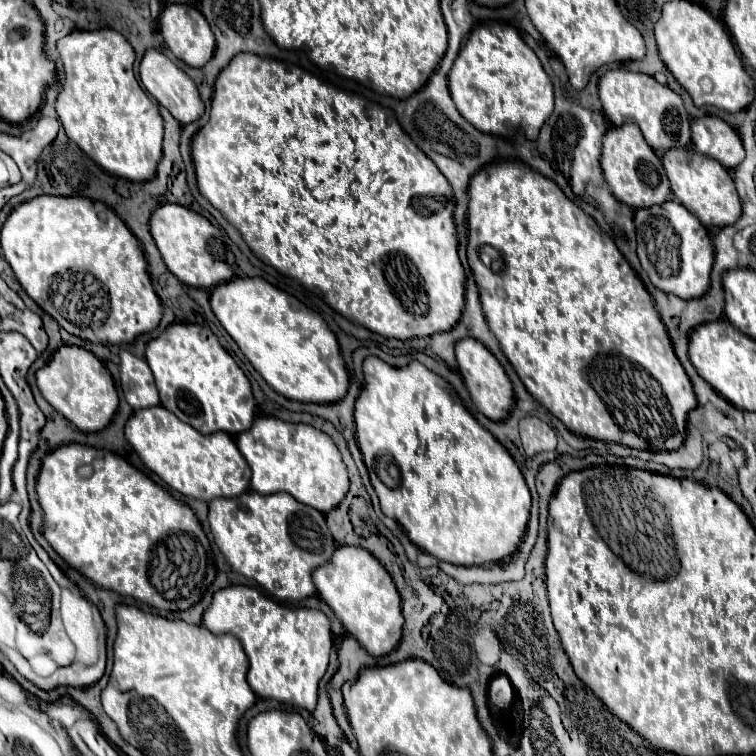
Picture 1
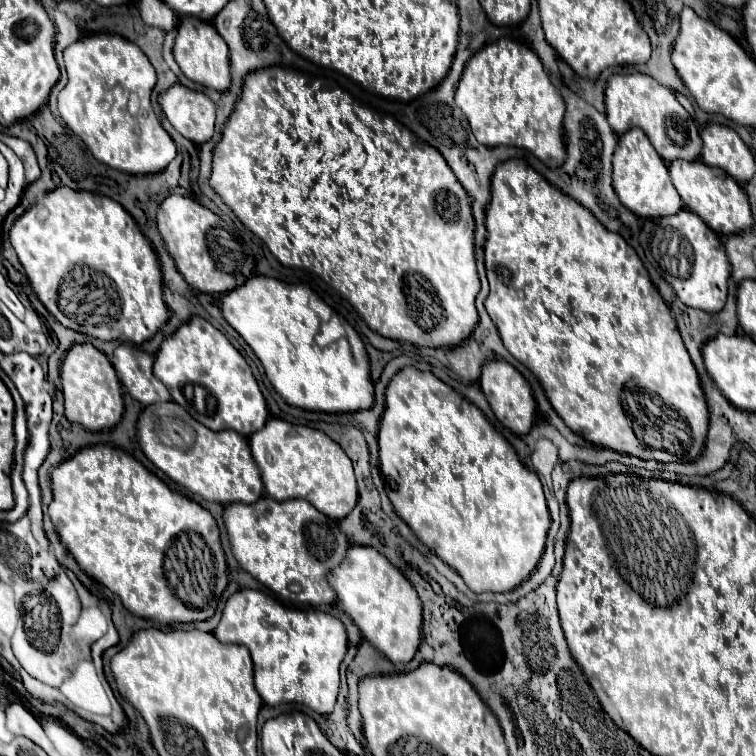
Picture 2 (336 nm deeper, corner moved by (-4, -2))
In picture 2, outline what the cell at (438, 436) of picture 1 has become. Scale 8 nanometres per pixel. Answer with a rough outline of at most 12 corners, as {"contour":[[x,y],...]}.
{"contour":[[429,371],[387,387],[397,515],[475,593],[545,551],[539,477]]}

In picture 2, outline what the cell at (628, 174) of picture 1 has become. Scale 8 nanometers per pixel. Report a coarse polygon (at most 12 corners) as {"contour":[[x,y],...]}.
{"contour":[[639,127],[619,135],[613,187],[637,217],[683,203]]}

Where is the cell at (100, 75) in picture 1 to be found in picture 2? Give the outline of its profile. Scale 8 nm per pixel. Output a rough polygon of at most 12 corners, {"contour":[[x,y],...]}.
{"contour":[[121,35],[69,45],[57,97],[95,159],[163,171],[177,147],[157,77]]}

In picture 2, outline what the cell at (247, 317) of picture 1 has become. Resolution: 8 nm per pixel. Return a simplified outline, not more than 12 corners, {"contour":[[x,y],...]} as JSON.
{"contour":[[255,275],[227,323],[293,407],[375,403],[369,357],[319,347],[313,291]]}

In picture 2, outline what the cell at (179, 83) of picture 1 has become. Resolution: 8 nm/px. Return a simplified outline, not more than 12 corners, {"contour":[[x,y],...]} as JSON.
{"contour":[[177,83],[159,97],[169,123],[203,145],[213,137],[215,105]]}

